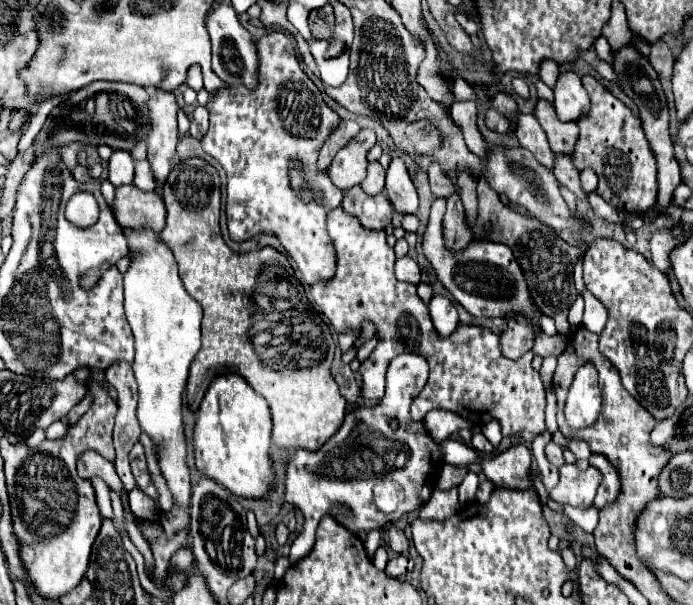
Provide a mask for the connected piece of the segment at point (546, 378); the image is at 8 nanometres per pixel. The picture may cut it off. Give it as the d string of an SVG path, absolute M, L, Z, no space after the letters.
M547 356L543 359L543 363L539 369L539 374L545 388L551 388L553 386L552 377L556 365L557 365L556 356Z

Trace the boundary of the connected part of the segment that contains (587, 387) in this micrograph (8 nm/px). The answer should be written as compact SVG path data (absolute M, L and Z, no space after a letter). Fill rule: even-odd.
M591 363L580 367L567 392L564 416L568 426L576 432L592 426L602 410L602 395L598 373Z

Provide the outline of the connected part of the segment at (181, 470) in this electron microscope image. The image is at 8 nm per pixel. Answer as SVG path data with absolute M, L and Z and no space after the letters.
M132 230L126 240L130 252L136 254L134 262L124 274L124 308L136 338L136 360L132 366L140 396L136 416L142 432L152 440L160 472L166 478L174 500L172 508L160 516L164 532L168 532L168 538L172 538L190 524L188 510L192 472L186 462L182 398L186 390L188 368L200 350L202 306L182 286L176 260L166 244L160 242L158 234L148 230Z

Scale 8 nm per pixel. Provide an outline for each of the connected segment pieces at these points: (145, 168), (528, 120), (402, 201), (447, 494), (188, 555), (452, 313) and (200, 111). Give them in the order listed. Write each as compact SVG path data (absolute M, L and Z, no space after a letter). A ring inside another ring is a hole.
M136 162L136 174L134 174L134 186L142 192L150 192L156 188L152 170L148 162Z
M520 114L516 136L518 136L520 146L526 148L526 150L530 150L530 152L534 154L534 158L536 158L542 166L552 168L552 164L554 164L554 154L550 152L546 134L542 132L542 126L538 124L538 120L536 120L534 114Z
M392 158L386 170L386 194L396 212L416 214L418 194L402 158Z
M450 488L450 490L434 490L430 500L422 506L420 510L420 518L426 522L444 522L450 516L454 516L458 512L458 490Z
M179 549L170 560L170 564L177 570L184 571L192 565L193 553L186 549Z
M434 294L428 308L430 308L430 318L432 318L436 332L440 336L450 336L458 326L458 312L456 312L454 304L448 298L444 298L442 294Z
M196 106L194 118L192 118L192 126L190 126L192 138L202 140L202 136L206 134L206 128L208 128L208 110L204 106Z

